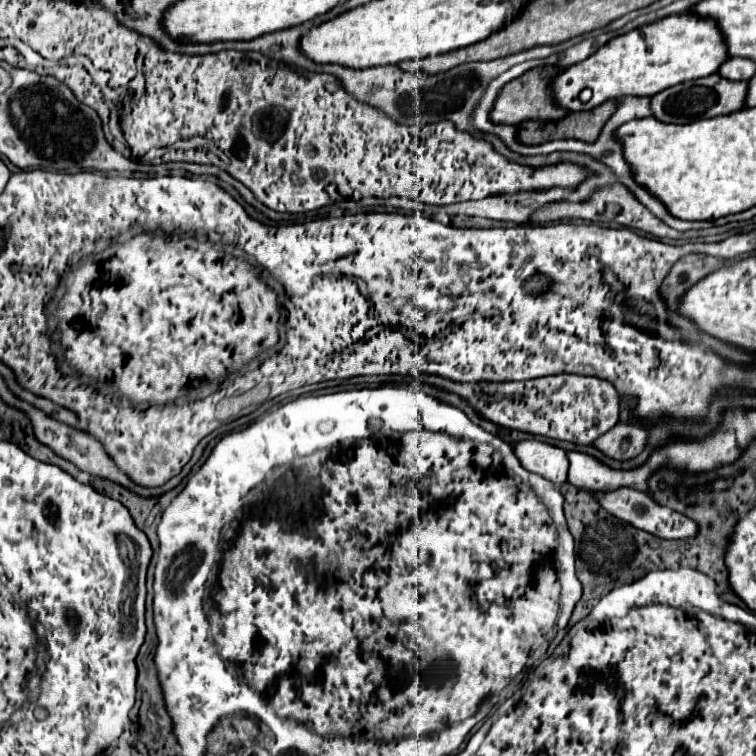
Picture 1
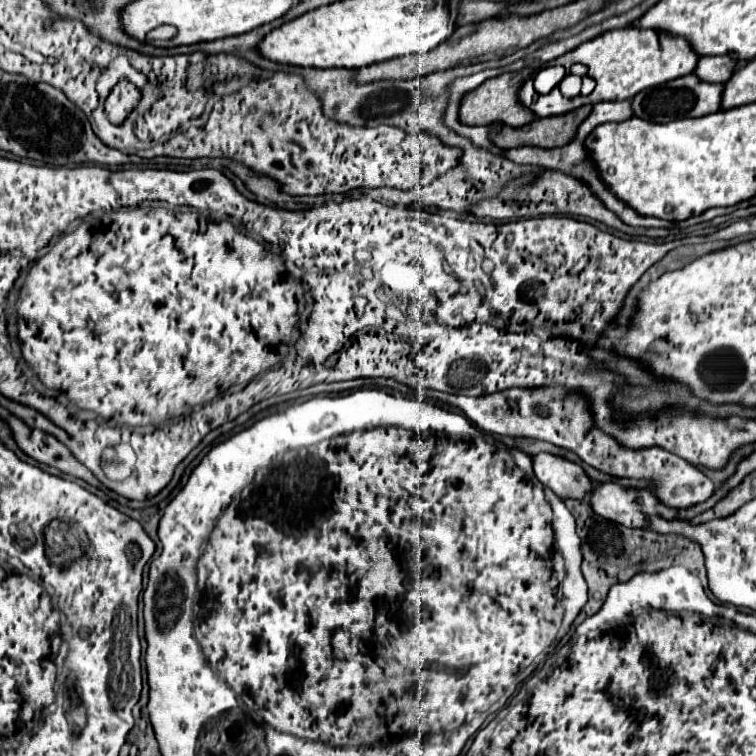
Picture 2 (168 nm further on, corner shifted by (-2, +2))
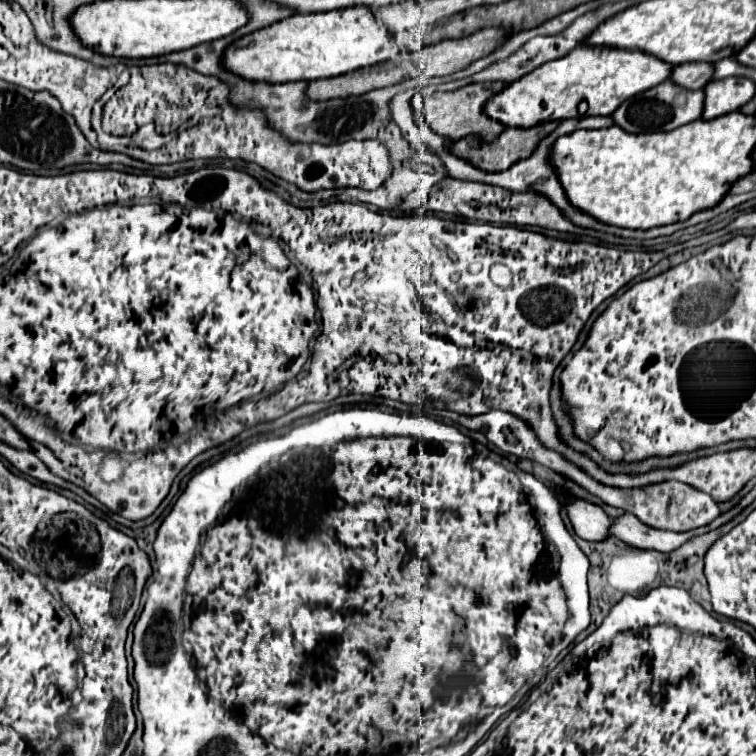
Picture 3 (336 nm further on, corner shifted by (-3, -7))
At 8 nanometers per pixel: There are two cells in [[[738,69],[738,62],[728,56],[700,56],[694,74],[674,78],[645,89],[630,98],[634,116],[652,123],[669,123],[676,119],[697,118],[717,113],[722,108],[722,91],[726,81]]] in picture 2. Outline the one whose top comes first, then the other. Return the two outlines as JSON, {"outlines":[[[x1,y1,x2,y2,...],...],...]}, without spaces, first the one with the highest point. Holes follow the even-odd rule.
{"outlines":[[[700,56,694,74,708,83,726,83,738,69,738,62,728,56]],[[686,74,684,77,674,78,661,85,645,89,630,98,634,116,652,123,669,123,676,119,697,118,710,113,717,113,722,108,722,91,725,84,708,83,702,81,695,74]]]}

